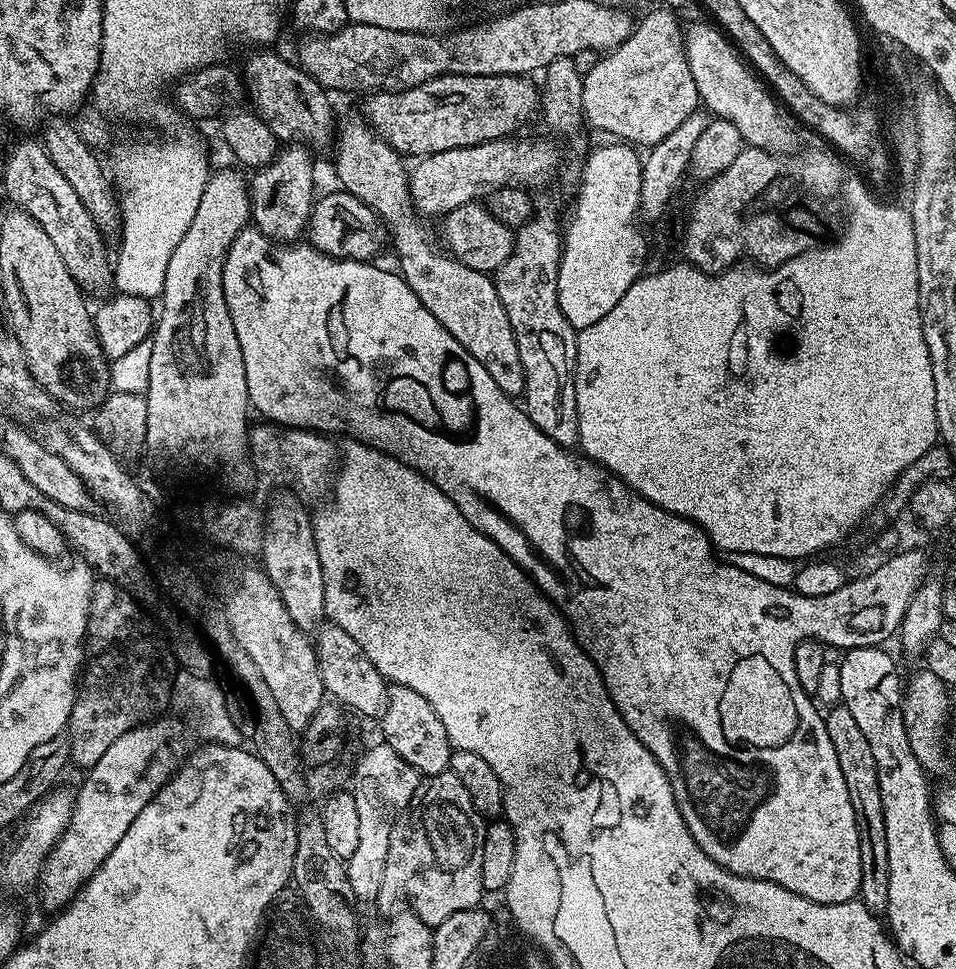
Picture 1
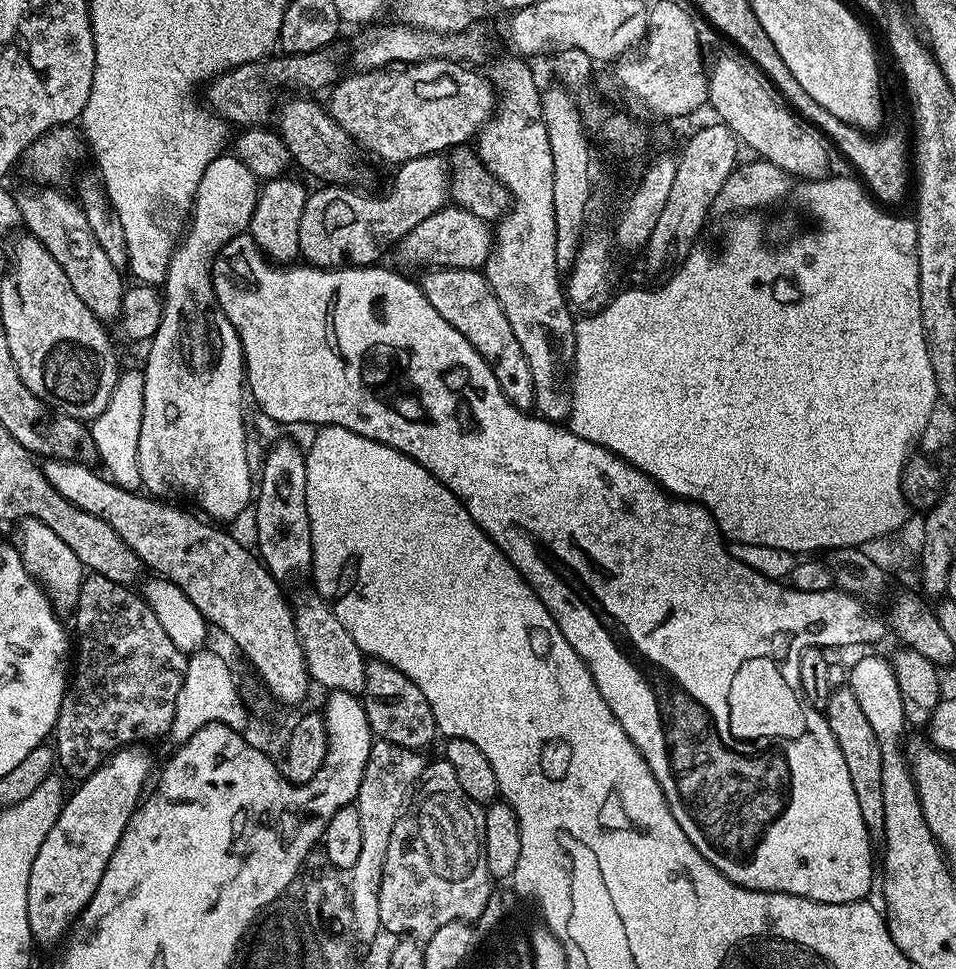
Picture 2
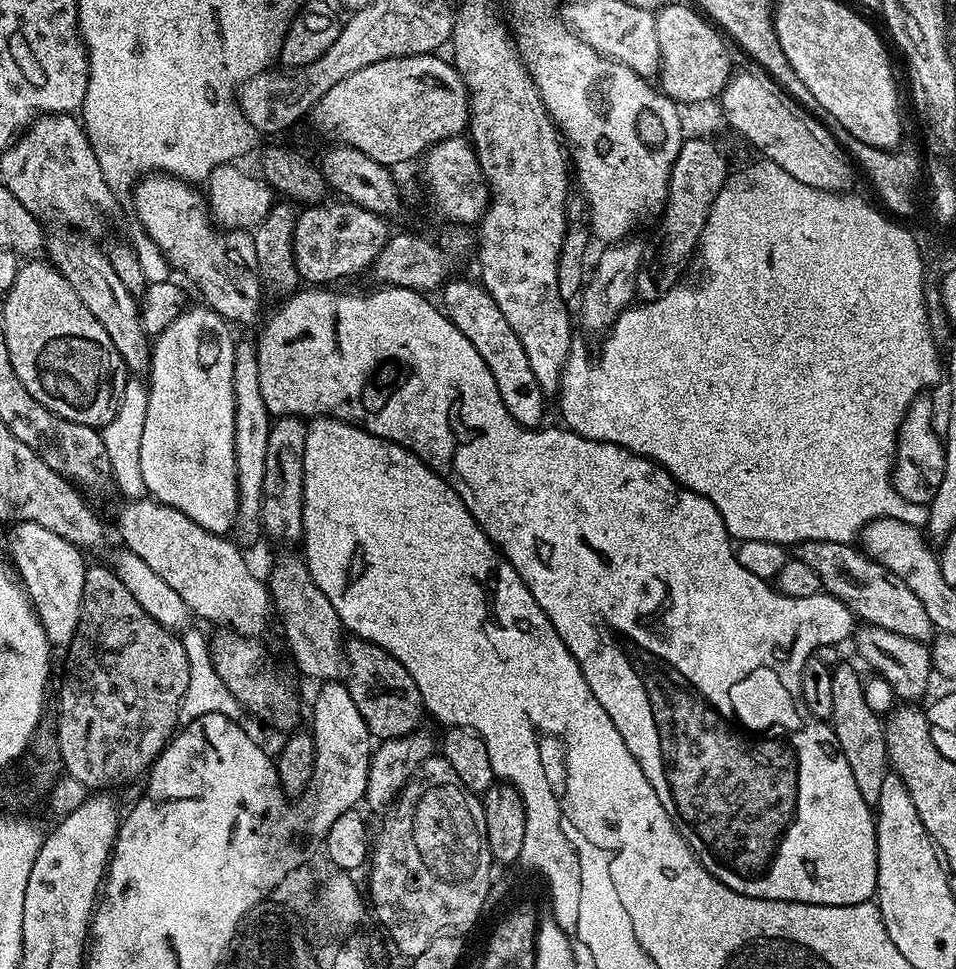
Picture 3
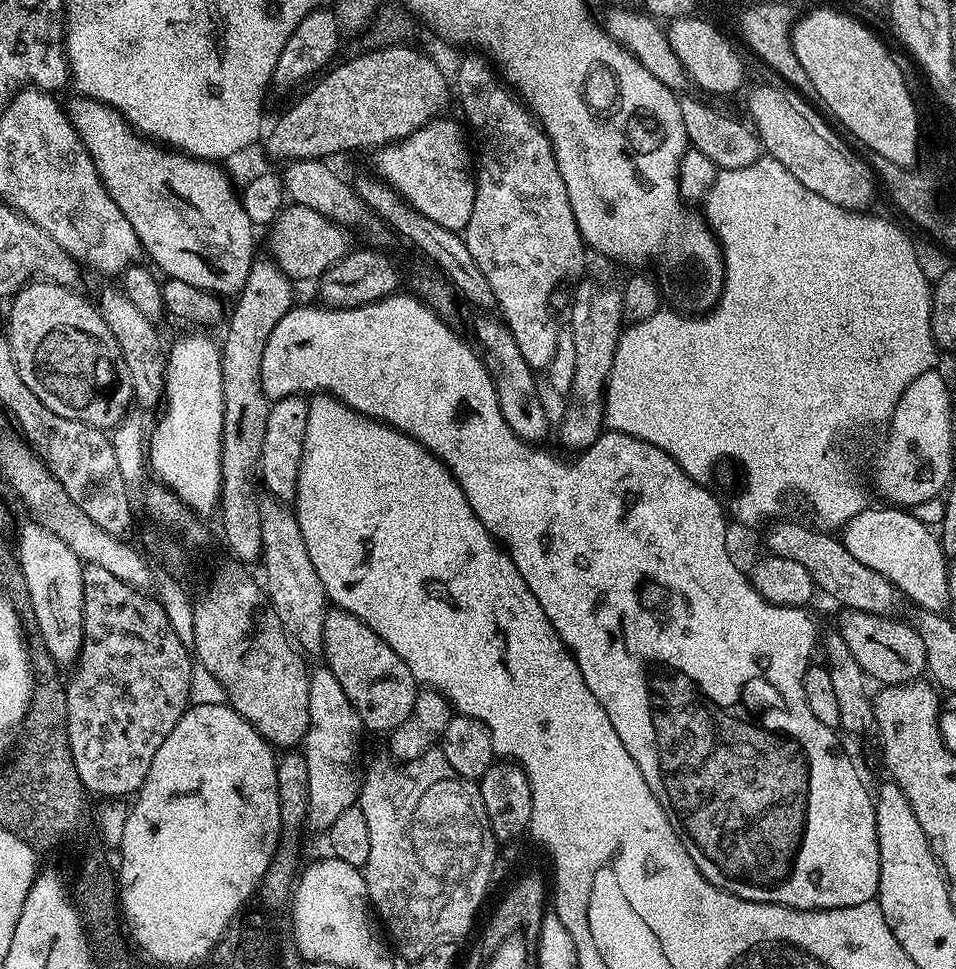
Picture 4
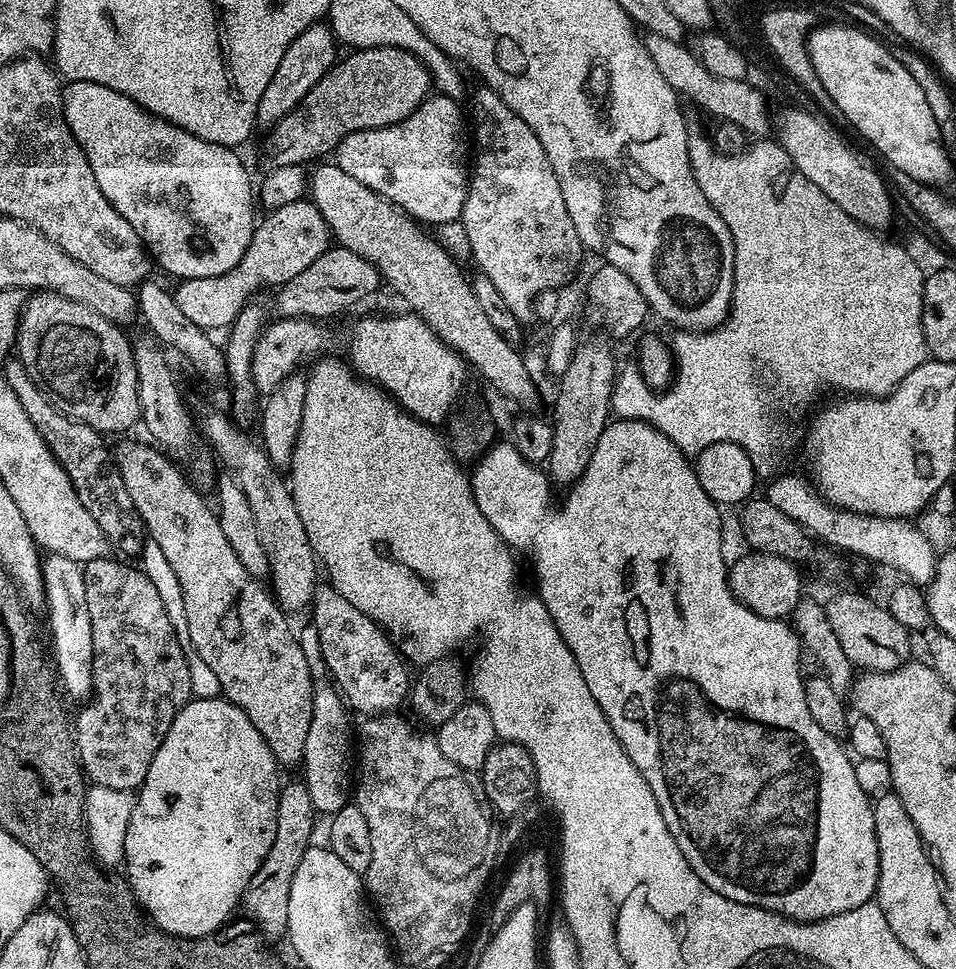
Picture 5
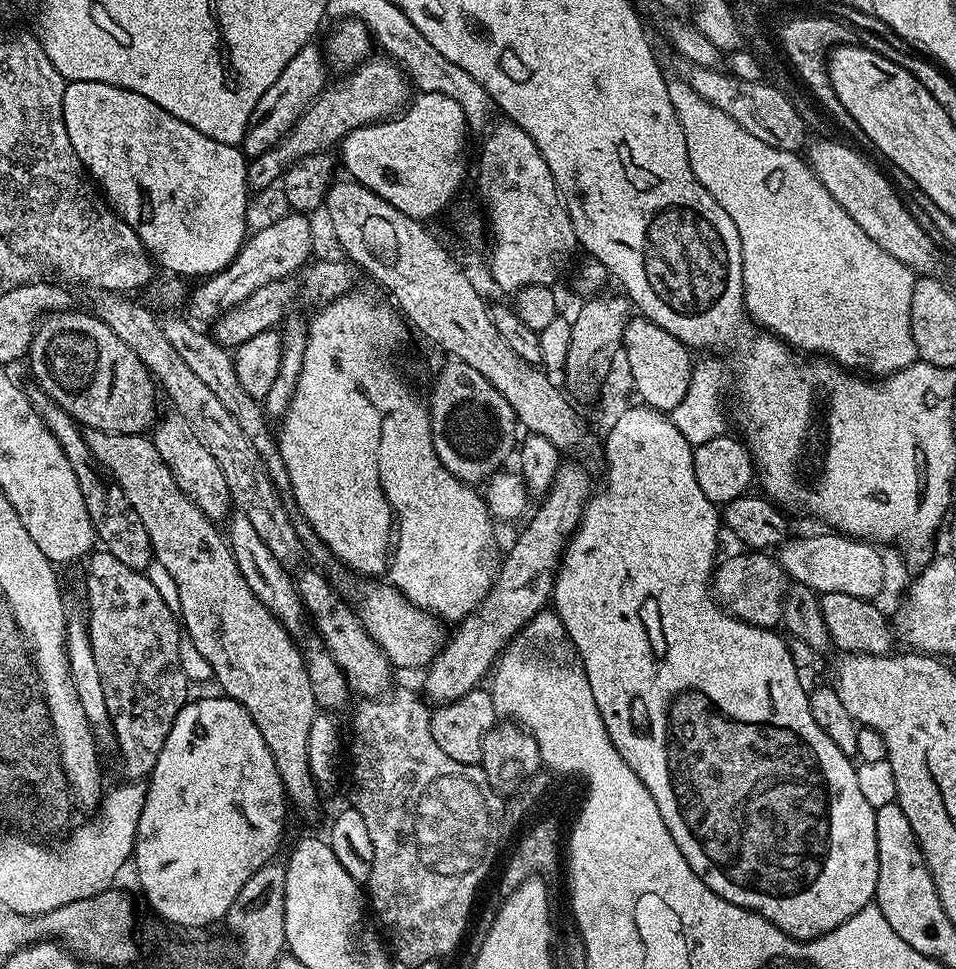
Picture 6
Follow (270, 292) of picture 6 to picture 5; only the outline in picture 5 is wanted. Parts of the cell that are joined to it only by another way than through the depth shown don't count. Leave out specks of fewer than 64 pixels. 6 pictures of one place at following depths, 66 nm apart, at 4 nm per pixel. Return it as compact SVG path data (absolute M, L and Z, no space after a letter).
M339 246L329 247L302 274L290 278L290 282L279 285L275 289L276 312L280 318L307 318L317 322L325 322L331 316L340 316L347 308L363 302L382 288L380 271L366 258L358 258L354 250L346 250Z

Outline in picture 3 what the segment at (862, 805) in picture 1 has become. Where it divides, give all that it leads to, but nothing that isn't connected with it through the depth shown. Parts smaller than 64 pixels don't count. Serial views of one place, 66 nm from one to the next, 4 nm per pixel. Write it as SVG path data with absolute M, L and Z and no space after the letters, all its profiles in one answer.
M848 664L835 665L832 668L832 692L834 710L832 711L831 726L832 733L836 736L836 744L842 750L846 762L850 762L850 774L854 774L854 783L858 786L858 791L862 793L862 798L868 805L875 806L882 791L882 781L890 774L888 763L888 747L884 737L884 720L866 702L866 690L864 685L865 677L860 677L860 672L856 668L851 668Z

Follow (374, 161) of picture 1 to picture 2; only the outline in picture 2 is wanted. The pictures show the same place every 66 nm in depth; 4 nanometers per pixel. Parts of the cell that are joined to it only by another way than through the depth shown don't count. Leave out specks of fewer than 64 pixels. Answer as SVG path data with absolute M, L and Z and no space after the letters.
M432 268L423 273L424 280L419 281L420 289L424 291L426 302L482 354L482 358L490 366L490 370L502 386L502 394L514 406L525 410L535 405L534 378L530 374L530 362L526 362L526 354L522 354L522 346L518 346L518 338L514 338L514 330L510 330L510 321L485 278L483 271L475 268Z

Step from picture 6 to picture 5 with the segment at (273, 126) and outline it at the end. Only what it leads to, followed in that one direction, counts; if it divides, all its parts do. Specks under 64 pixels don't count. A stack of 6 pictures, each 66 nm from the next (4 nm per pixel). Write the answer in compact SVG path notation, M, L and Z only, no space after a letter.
M327 23L309 24L302 31L296 34L293 40L288 41L286 54L280 56L278 70L272 72L270 86L266 86L266 91L262 94L262 102L258 102L256 111L256 123L260 126L271 126L276 124L290 110L294 110L318 86L318 82L332 69L333 64L338 59L338 41L332 35L332 29Z

